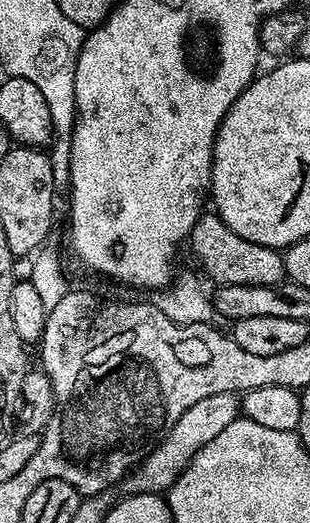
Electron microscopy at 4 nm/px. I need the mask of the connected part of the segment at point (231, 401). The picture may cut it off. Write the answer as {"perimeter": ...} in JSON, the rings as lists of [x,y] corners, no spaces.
{"perimeter":[[[233,390],[228,392],[216,392],[216,396],[204,396],[204,400],[192,404],[176,424],[158,441],[157,446],[150,451],[147,458],[142,459],[139,466],[134,467],[125,478],[122,479],[121,489],[126,489],[127,495],[132,494],[160,494],[165,495],[172,484],[176,484],[187,468],[192,464],[192,460],[204,448],[204,444],[216,440],[228,424],[232,424],[240,416],[240,398]]]}

